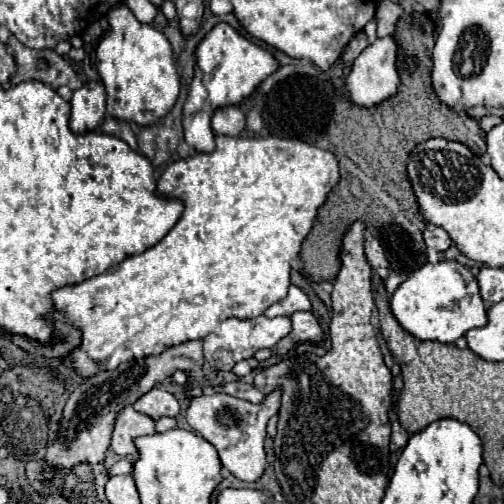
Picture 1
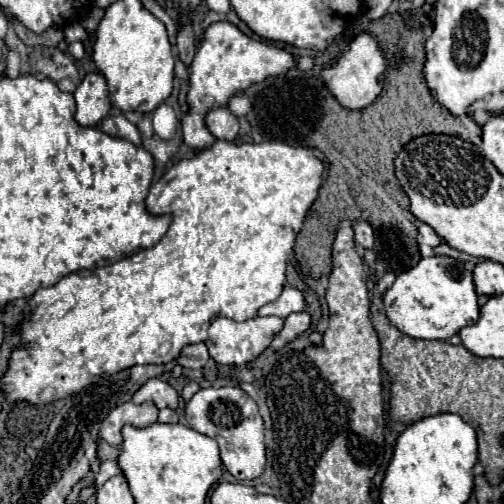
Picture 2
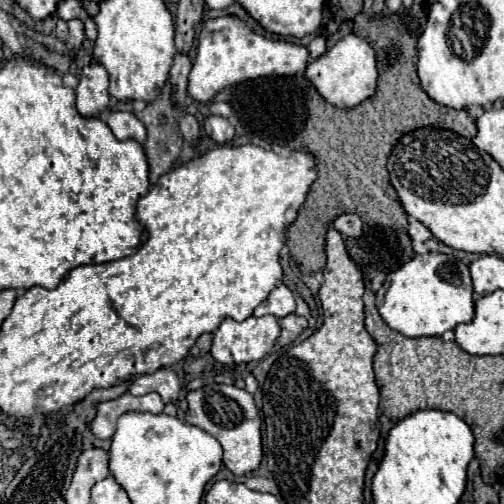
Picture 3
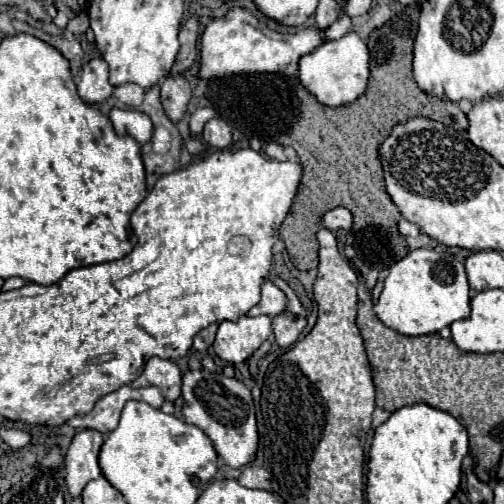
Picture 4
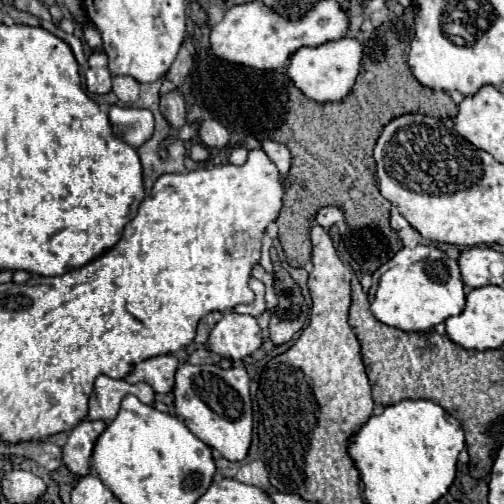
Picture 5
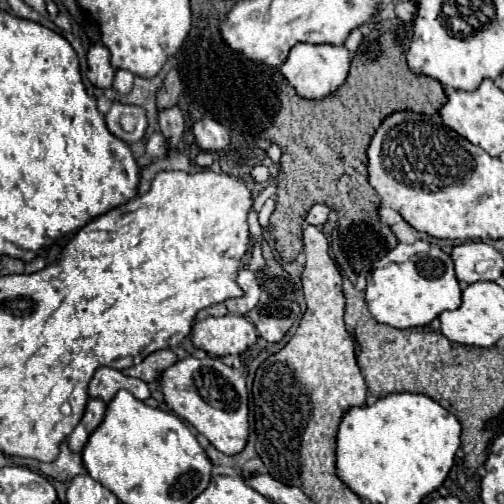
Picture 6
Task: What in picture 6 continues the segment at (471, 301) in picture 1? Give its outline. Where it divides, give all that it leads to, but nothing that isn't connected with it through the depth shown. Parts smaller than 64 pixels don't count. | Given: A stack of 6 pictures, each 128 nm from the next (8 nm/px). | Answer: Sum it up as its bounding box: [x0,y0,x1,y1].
[366,240,462,330]

